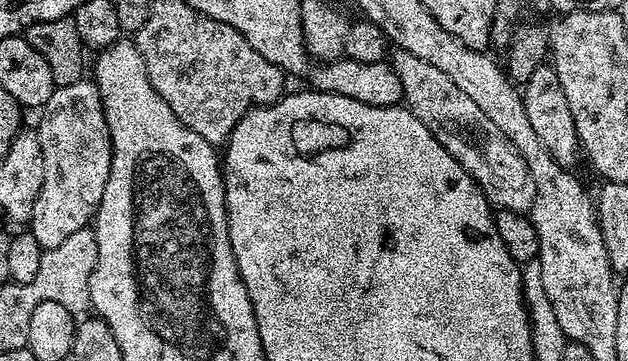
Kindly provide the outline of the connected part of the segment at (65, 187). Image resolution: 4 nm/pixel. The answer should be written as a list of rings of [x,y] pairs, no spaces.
[[[87,78],[73,82],[73,86],[56,88],[41,115],[37,131],[45,158],[45,182],[33,206],[29,230],[46,250],[61,246],[69,234],[77,234],[94,221],[105,182],[109,182],[111,135],[99,87]]]

